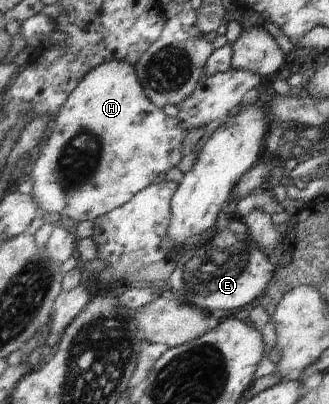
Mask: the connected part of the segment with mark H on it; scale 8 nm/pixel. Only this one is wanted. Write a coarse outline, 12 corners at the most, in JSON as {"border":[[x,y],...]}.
{"border":[[127,60],[91,70],[31,163],[93,222],[177,168],[187,132]]}

